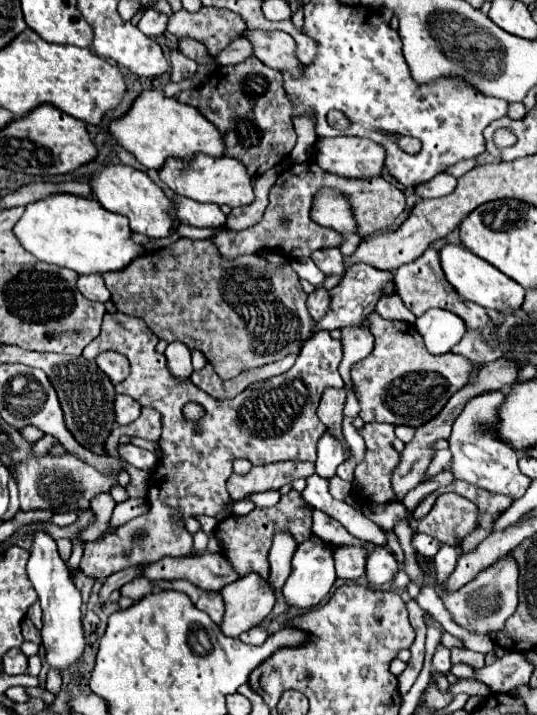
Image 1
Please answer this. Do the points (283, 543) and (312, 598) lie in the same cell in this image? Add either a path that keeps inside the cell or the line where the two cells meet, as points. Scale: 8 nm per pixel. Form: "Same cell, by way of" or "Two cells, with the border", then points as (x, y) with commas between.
Two cells, with the border (282, 591), (285, 581), (292, 573), (291, 561), (298, 543)

